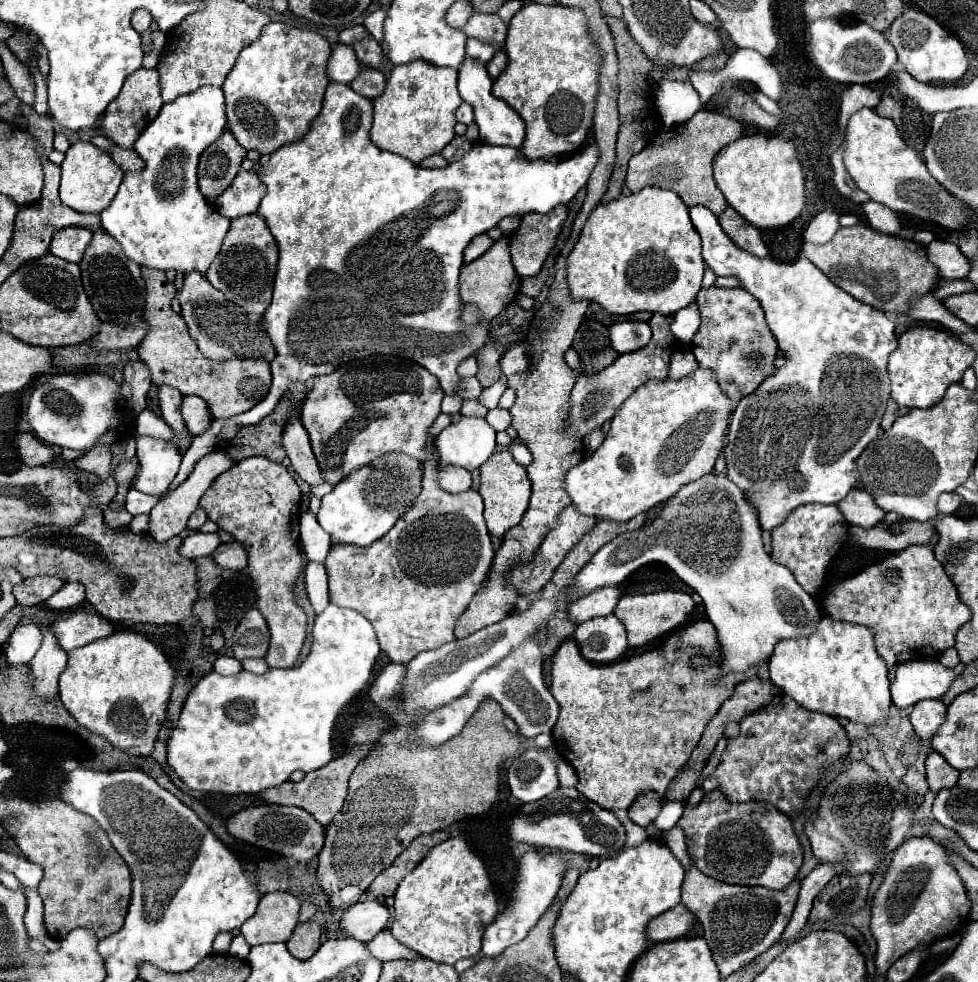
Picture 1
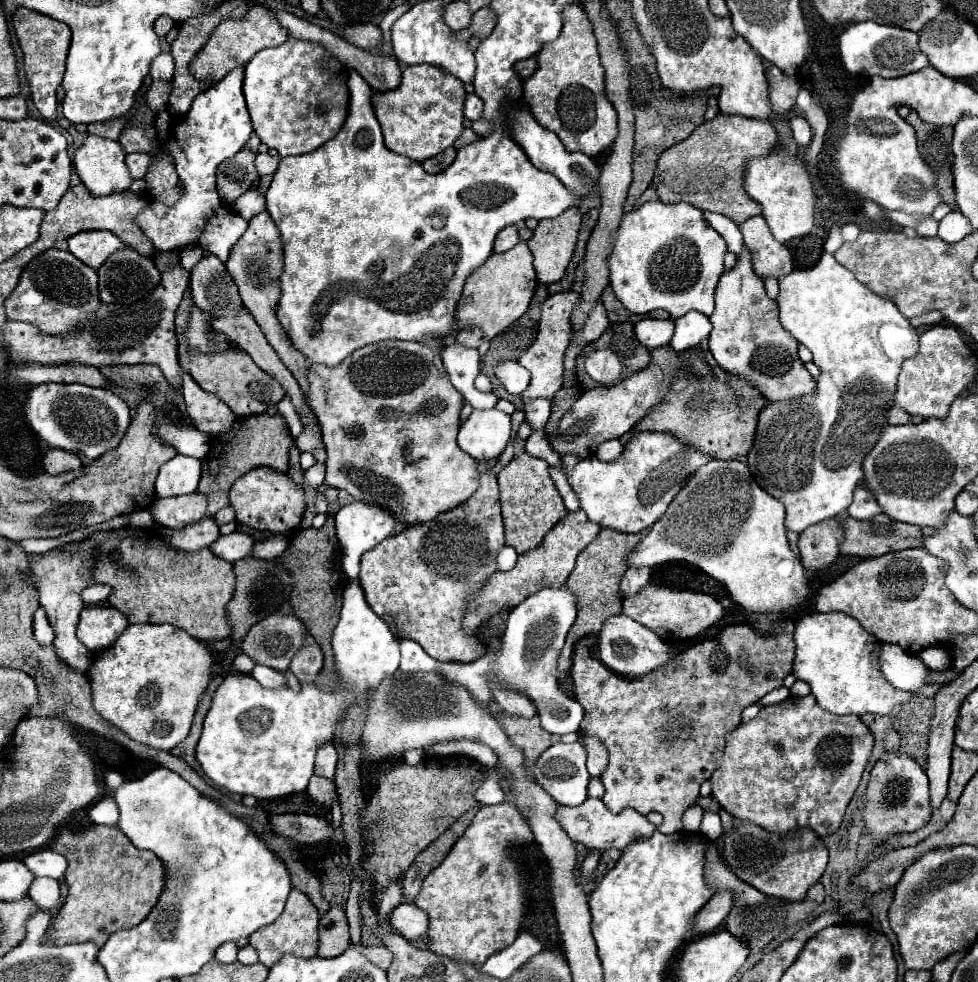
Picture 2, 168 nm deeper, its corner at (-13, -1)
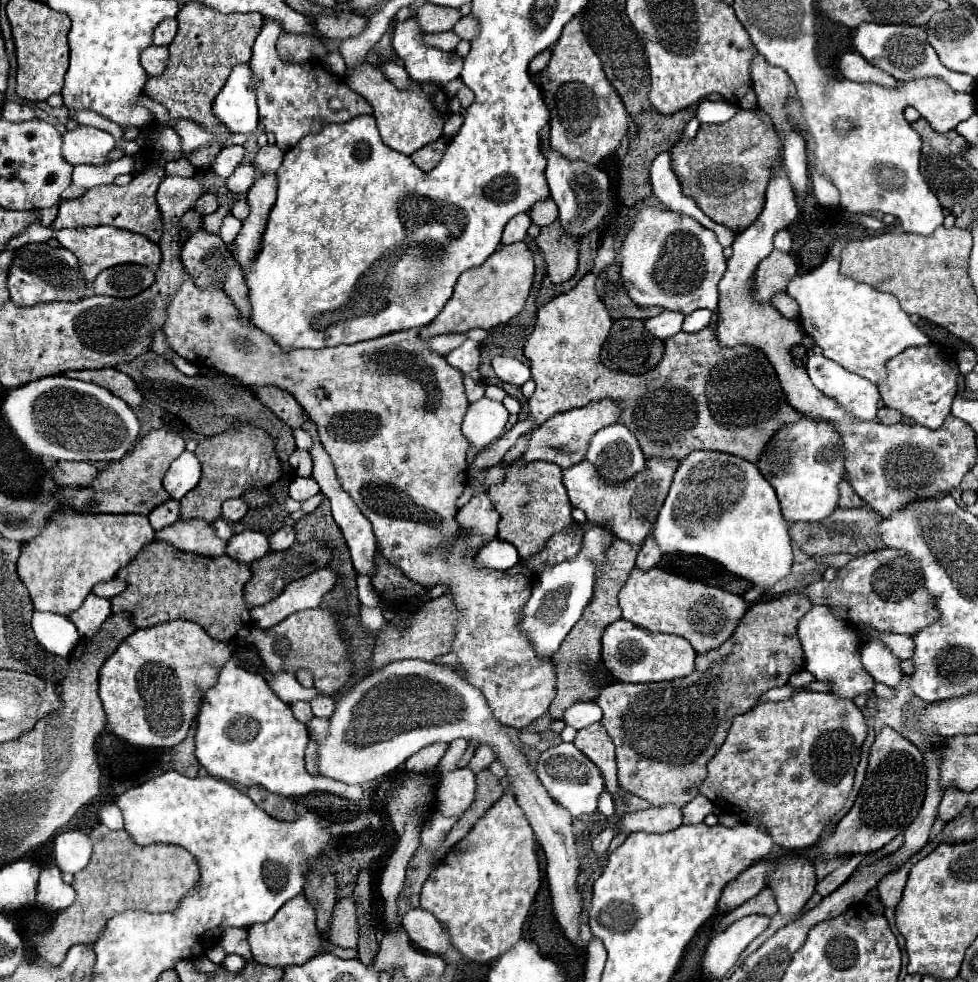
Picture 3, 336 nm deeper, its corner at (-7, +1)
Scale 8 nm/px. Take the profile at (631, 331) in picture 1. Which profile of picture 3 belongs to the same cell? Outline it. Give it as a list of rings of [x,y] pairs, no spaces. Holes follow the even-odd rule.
[[[662,311],[658,317],[648,319],[644,325],[654,337],[668,339],[668,337],[682,331],[682,321],[684,321],[684,313],[680,313],[680,311]]]

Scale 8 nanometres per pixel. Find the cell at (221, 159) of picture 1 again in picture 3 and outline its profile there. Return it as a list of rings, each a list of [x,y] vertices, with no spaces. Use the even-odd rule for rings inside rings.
[[[238,165],[234,175],[226,179],[228,189],[238,195],[248,193],[248,189],[254,185],[254,181],[256,181],[256,169],[252,165]]]

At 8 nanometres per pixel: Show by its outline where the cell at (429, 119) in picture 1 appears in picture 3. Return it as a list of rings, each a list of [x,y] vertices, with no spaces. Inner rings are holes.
[[[364,61],[354,71],[350,71],[344,77],[346,85],[362,95],[372,107],[374,117],[382,135],[382,141],[392,147],[394,151],[400,151],[404,155],[412,155],[414,151],[422,149],[426,143],[436,141],[442,135],[442,125],[448,119],[448,97],[444,95],[444,89],[434,83],[418,83],[410,85],[408,89],[396,89],[380,71],[378,65]]]

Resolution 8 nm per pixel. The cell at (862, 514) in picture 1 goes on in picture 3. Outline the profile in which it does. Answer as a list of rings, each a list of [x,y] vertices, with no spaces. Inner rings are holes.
[[[842,481],[838,487],[840,487],[838,507],[842,507],[842,509],[856,509],[856,507],[864,507],[864,505],[866,505],[866,503],[856,495],[856,491],[850,487],[848,481]]]

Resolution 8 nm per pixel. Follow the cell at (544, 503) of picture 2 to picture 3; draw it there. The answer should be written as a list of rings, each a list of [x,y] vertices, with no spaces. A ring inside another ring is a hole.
[[[530,463],[530,467],[514,467],[514,471],[506,475],[506,483],[502,483],[502,487],[490,487],[488,497],[500,513],[498,539],[512,543],[522,559],[530,559],[532,555],[540,553],[554,533],[576,527],[576,521],[572,519],[574,507],[562,483],[562,469],[554,463]]]

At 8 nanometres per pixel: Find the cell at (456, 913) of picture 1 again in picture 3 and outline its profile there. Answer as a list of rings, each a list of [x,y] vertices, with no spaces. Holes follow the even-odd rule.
[[[510,789],[502,795],[502,799],[498,799],[498,803],[494,803],[494,807],[486,811],[484,819],[478,819],[472,831],[460,843],[456,843],[430,873],[420,893],[420,907],[430,911],[434,917],[440,919],[442,925],[446,925],[454,947],[464,957],[478,963],[490,963],[512,949],[522,937],[522,925],[540,889],[540,879],[542,877],[536,857],[536,837],[524,811],[516,803],[514,791]]]

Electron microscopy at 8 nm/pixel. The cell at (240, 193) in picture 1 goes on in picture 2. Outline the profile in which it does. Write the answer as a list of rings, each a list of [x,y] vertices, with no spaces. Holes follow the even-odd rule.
[[[248,189],[242,197],[236,199],[234,209],[240,217],[244,217],[246,221],[250,221],[254,215],[262,213],[266,209],[266,199],[260,193],[260,189]]]

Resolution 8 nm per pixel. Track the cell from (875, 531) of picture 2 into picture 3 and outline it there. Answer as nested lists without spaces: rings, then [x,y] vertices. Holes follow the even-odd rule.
[[[836,509],[832,515],[828,515],[822,521],[806,523],[796,521],[790,525],[790,539],[796,547],[800,547],[810,557],[824,557],[830,553],[868,553],[874,549],[882,549],[882,539],[878,539],[878,523],[882,517],[878,517],[872,509]]]

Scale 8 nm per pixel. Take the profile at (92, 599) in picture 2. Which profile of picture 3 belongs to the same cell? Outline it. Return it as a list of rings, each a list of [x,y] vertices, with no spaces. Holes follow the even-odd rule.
[[[114,577],[114,579],[110,579],[110,581],[98,583],[98,585],[92,589],[92,593],[100,595],[100,597],[106,597],[106,599],[112,599],[112,597],[120,595],[124,589],[126,589],[126,581]]]

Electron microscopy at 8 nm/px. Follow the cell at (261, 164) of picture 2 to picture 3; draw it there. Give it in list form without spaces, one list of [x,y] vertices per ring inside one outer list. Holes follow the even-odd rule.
[[[266,145],[266,147],[260,147],[260,151],[256,153],[256,159],[254,159],[254,167],[258,169],[258,173],[270,173],[270,171],[276,171],[282,163],[282,157],[284,157],[284,151],[278,147],[278,145]]]

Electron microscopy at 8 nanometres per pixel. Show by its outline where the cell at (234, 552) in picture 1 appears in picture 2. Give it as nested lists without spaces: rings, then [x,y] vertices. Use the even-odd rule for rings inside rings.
[[[274,535],[274,537],[268,537],[268,539],[254,545],[252,547],[252,557],[270,561],[270,559],[276,559],[286,547],[288,547],[288,539],[282,537],[282,535]]]

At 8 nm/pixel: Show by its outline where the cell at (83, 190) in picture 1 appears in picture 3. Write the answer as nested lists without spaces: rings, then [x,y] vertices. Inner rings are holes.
[[[78,125],[72,131],[64,133],[62,155],[72,165],[104,165],[108,151],[116,145],[114,137],[108,131]]]

